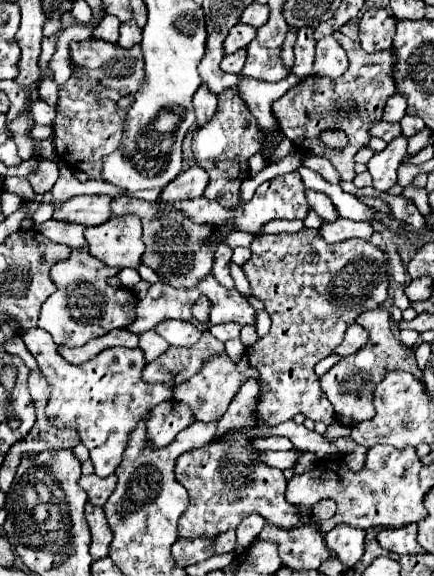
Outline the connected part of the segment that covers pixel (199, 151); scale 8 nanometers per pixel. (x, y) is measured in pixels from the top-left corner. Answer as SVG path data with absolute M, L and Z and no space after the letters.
M233 89L223 91L219 95L217 113L213 115L213 119L193 133L193 147L191 147L193 159L209 173L209 185L203 197L211 201L219 201L223 207L237 205L239 187L243 179L249 177L247 161L251 155L255 155L261 149L261 143L263 143L263 135L255 123L255 117L249 113L247 105L243 103L243 99Z

